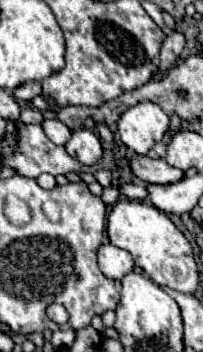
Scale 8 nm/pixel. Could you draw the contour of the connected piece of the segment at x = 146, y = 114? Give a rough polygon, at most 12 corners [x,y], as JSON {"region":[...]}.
{"region":[[151,101],[127,107],[121,141],[147,155],[167,133],[169,115]]}

